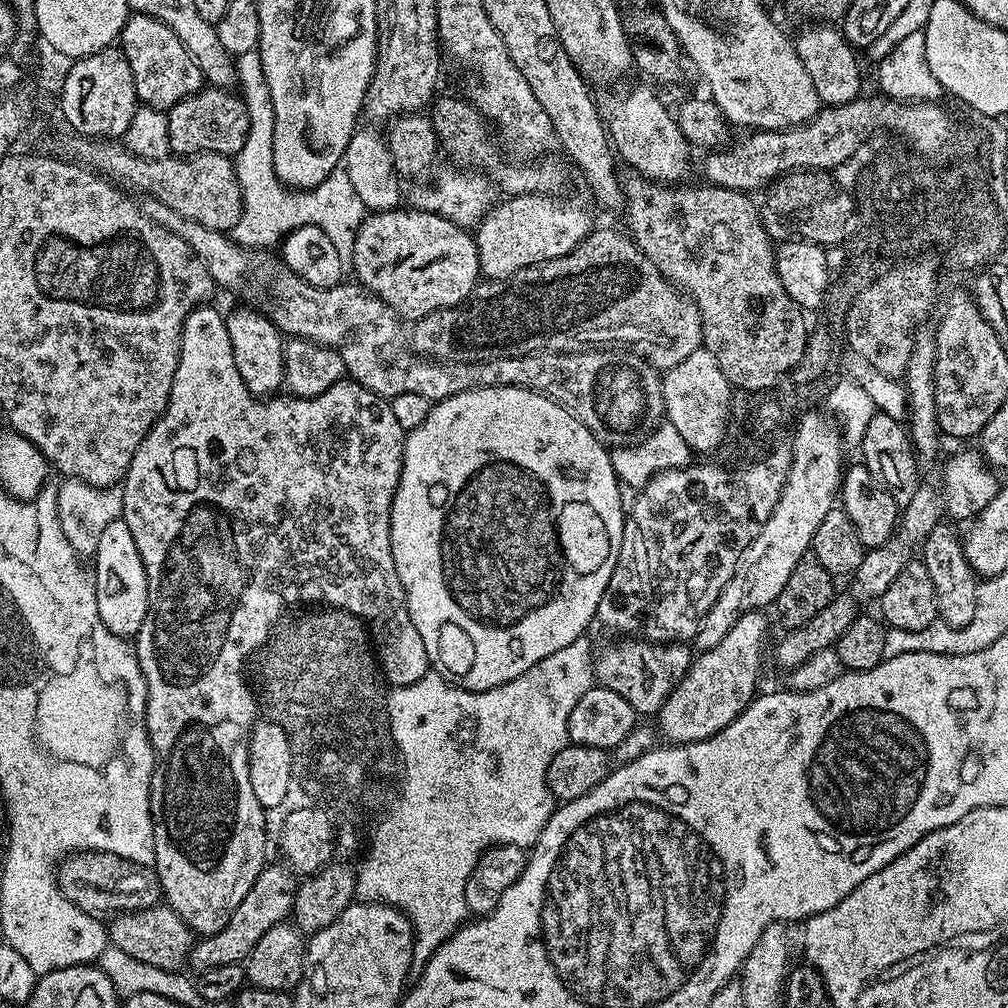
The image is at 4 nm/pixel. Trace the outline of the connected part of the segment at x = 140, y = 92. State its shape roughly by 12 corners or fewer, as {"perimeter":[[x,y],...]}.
{"perimeter":[[129,15],[118,44],[141,105],[167,110],[205,87],[178,34]]}

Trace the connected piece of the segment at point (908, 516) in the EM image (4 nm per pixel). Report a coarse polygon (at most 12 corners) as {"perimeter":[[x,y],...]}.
{"perimeter":[[979,451],[954,453],[940,492],[922,486],[899,531],[923,541],[941,521],[971,521],[1000,491]]}

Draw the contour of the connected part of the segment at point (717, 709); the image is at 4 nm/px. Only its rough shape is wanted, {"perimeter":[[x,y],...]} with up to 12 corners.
{"perimeter":[[742,614],[693,659],[654,724],[669,745],[718,734],[757,695],[768,636]]}

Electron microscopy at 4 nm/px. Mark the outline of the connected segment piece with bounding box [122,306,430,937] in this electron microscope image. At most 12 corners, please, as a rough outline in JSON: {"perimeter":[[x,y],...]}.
{"perimeter":[[182,326],[124,475],[154,871],[201,937],[265,861],[246,658],[291,604],[430,670],[406,431],[351,378],[246,390]]}

